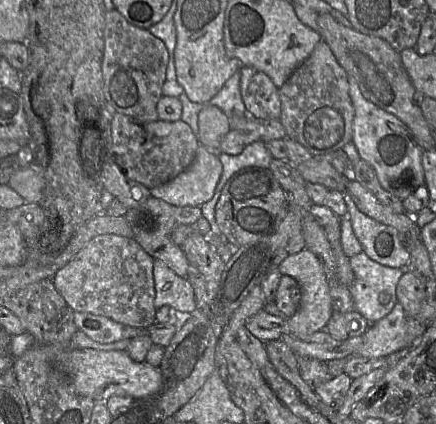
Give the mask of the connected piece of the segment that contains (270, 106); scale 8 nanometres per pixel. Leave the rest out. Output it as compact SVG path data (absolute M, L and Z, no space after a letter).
M241 66L240 92L247 113L257 120L280 119L281 102L278 88L264 73L253 67Z

